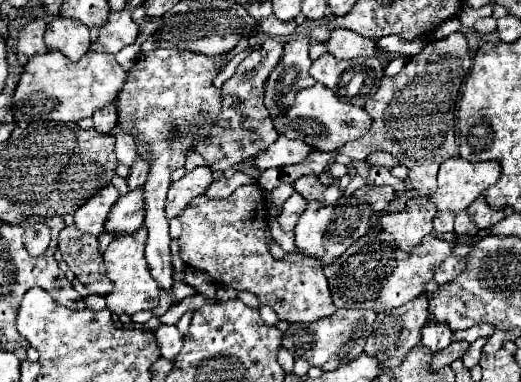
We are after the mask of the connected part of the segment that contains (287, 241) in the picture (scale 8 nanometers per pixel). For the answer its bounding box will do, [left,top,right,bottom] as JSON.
[269,216,298,254]

